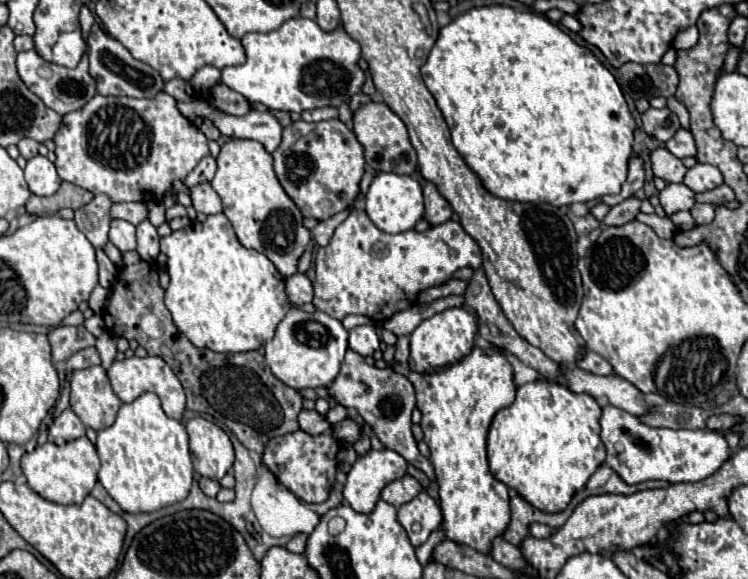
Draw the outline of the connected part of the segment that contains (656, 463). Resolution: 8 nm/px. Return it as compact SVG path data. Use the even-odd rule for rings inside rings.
M606 406L600 418L600 438L606 446L606 464L620 474L626 484L638 484L644 480L664 482L698 482L714 474L730 456L732 450L726 438L712 430L668 430L668 428L646 428L638 418L626 410ZM614 444L622 444L624 452L618 454Z

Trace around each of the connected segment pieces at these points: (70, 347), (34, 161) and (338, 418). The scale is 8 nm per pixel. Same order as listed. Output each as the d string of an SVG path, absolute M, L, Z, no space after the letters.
M62 326L48 334L52 344L52 362L66 362L72 354L94 346L96 338L84 326Z
M34 156L28 160L26 168L26 182L32 194L36 196L52 196L60 188L60 178L56 174L56 166L46 156Z
M336 404L333 408L328 410L326 419L331 425L334 425L344 420L347 416L347 412L348 410L346 408Z

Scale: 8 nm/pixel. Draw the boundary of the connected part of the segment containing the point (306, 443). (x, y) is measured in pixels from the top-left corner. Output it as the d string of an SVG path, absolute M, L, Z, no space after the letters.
M302 430L292 432L290 436L278 436L270 440L266 452L262 456L266 468L300 500L304 502L322 502L326 500L326 492L330 492L330 484L336 478L336 452L340 450L340 442L330 436L330 430L320 436L310 436Z

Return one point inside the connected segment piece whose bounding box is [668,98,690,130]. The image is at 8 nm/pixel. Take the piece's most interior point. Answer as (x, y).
(678, 109)

